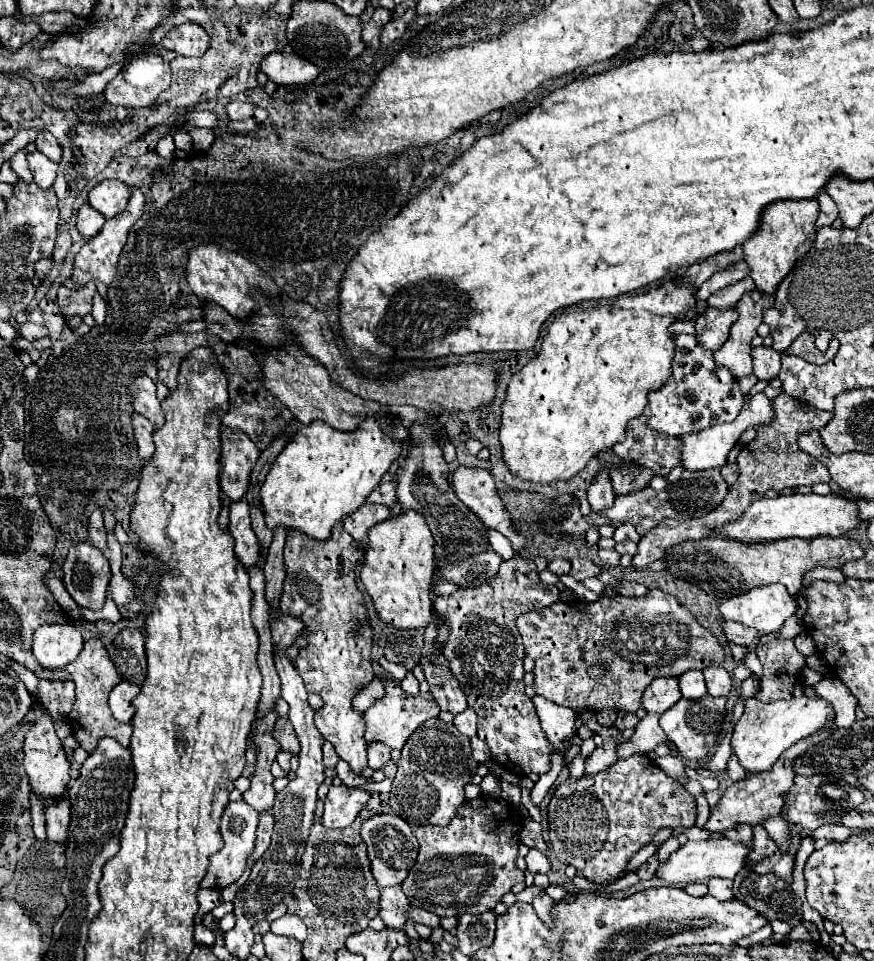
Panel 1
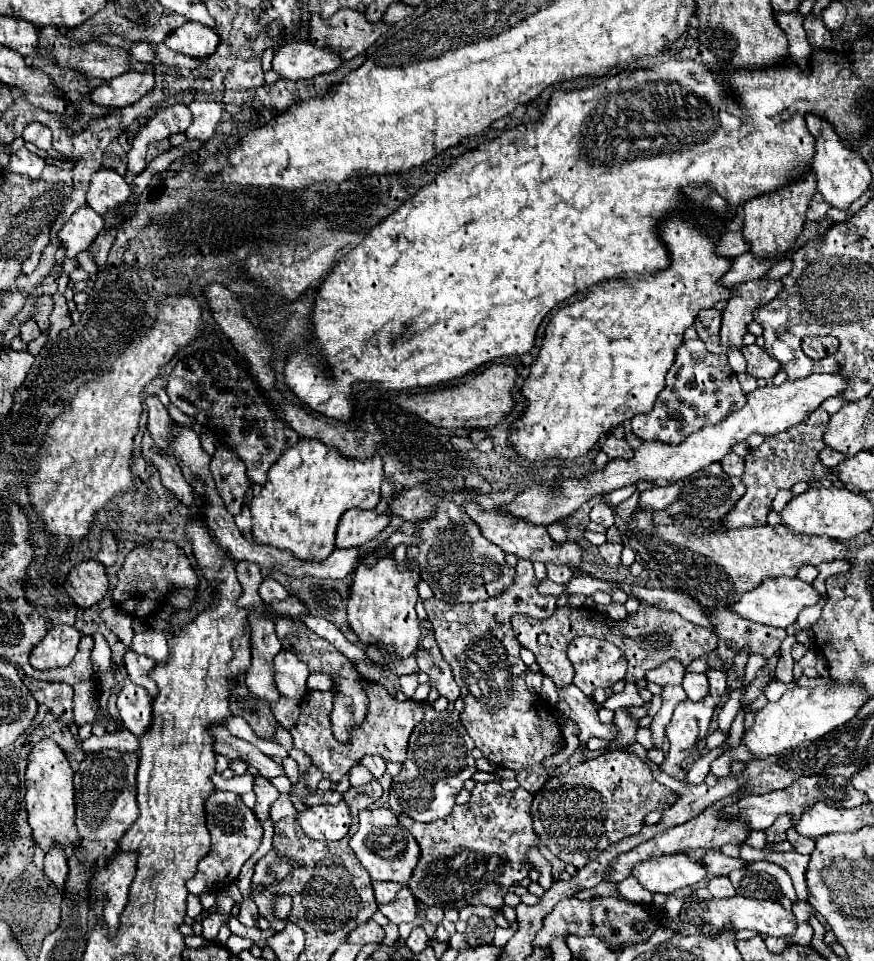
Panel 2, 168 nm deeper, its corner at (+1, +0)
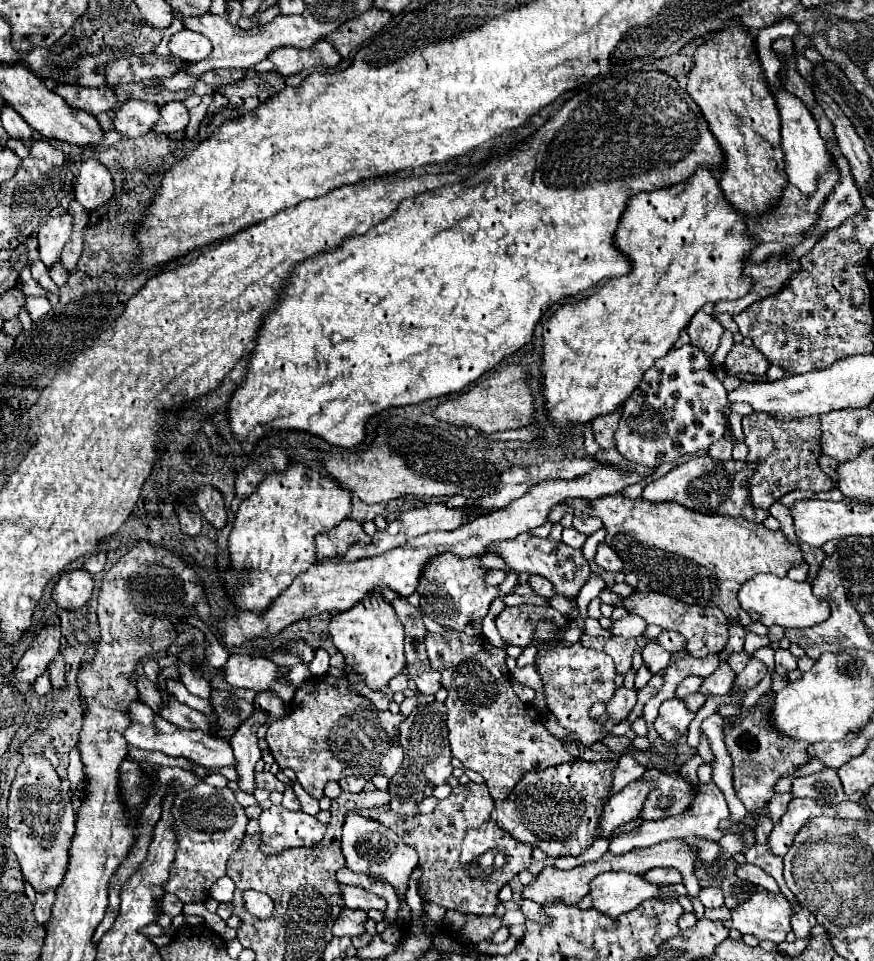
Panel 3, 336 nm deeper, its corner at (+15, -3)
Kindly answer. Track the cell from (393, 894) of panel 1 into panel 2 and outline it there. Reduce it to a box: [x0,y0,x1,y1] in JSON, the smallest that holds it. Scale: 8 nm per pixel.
[372,881,402,903]

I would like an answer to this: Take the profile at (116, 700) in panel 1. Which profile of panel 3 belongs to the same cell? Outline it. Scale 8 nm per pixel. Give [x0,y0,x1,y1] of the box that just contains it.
[124,700,236,768]

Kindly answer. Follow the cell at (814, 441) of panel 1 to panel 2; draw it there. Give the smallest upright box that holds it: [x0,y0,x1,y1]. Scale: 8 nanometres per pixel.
[820,447,846,467]

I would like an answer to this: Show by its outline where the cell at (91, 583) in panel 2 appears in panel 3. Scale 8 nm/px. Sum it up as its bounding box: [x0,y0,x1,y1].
[52,568,94,610]

